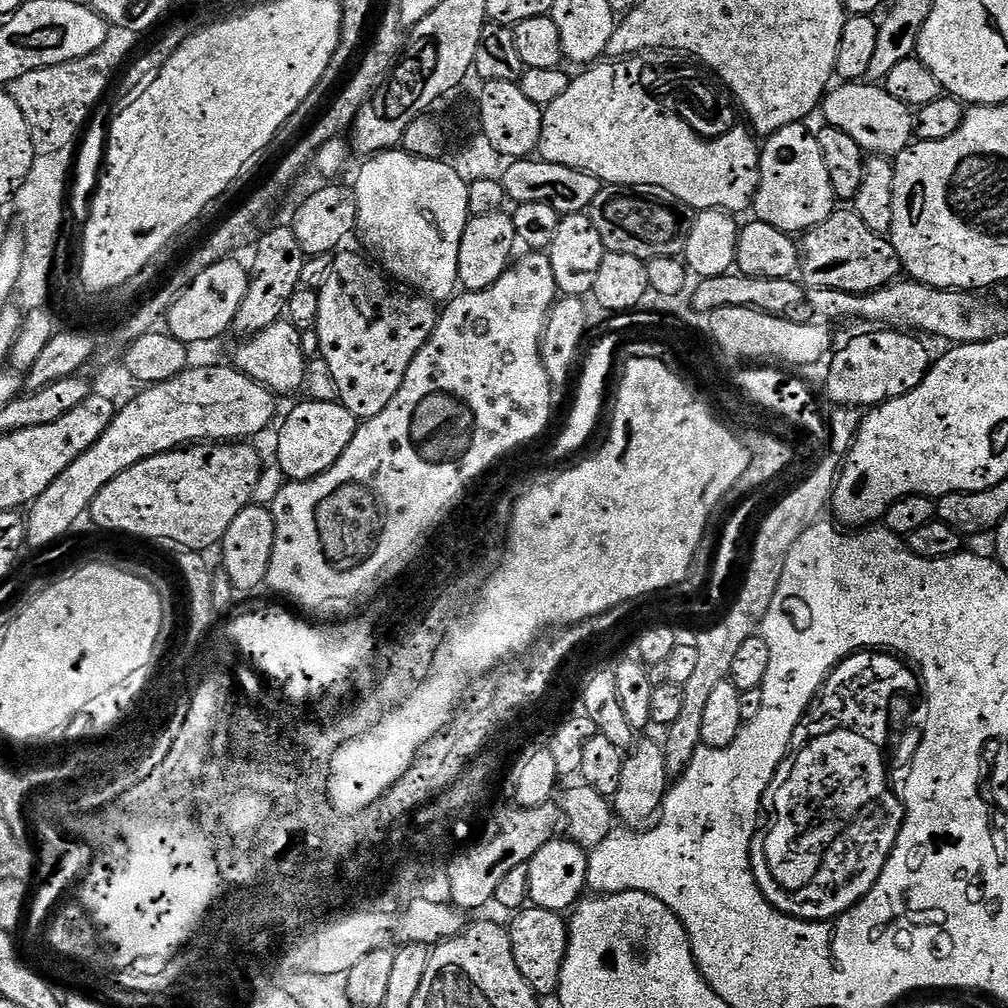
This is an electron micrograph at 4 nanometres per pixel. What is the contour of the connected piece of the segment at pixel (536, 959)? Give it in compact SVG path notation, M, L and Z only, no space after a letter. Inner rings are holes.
M525 906L515 913L512 924L507 925L510 946L514 950L514 962L522 970L522 978L536 991L537 997L545 998L560 987L560 975L568 949L568 920L561 913L545 908Z

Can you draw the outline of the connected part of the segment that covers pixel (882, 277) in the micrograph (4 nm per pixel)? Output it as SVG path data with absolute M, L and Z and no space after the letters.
M837 207L826 222L809 228L803 240L799 245L798 276L809 288L829 288L861 296L864 292L885 288L901 275L902 265L891 239L870 230L851 207Z

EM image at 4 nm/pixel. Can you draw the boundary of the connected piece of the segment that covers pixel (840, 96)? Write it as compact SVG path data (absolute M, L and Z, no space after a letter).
M876 82L837 83L822 101L823 112L823 123L827 127L850 134L850 138L854 138L854 142L858 142L858 146L868 154L894 158L914 140L916 122L913 109L898 102L898 98L893 98Z

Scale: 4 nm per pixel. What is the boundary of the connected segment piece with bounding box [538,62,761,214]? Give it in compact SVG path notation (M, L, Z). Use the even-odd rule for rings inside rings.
M615 62L604 63L593 63L587 70L581 71L584 73L569 83L566 94L561 94L555 102L550 102L543 109L539 159L558 166L570 166L579 172L588 172L605 185L661 188L692 210L721 208L723 212L740 214L747 204L749 207L755 201L756 187L760 185L761 145L747 127L734 126L730 134L725 136L702 137L690 130L688 124L680 124L680 120L672 120L672 116L656 112L656 104L652 104L652 100L648 100L648 96L636 88L636 80L632 80L624 68L619 68Z

